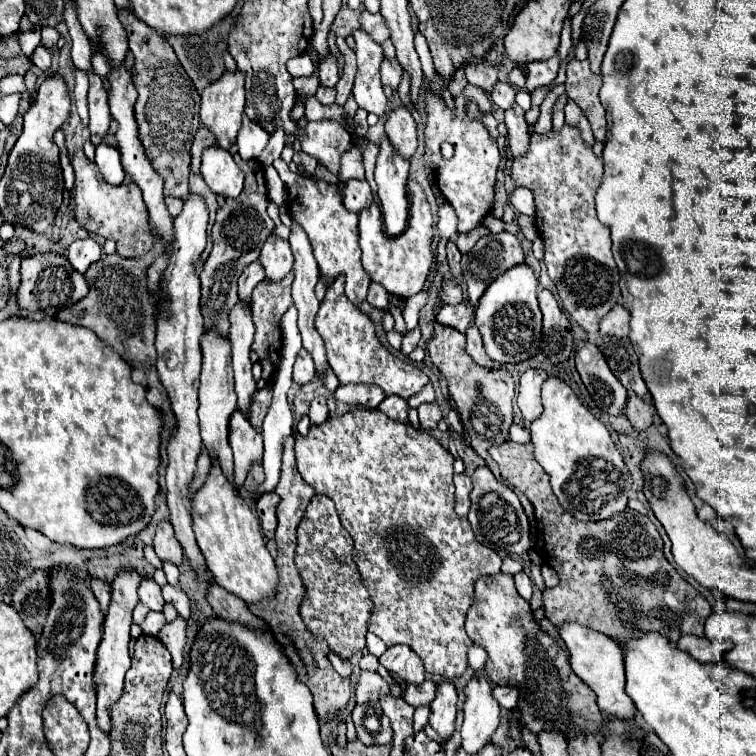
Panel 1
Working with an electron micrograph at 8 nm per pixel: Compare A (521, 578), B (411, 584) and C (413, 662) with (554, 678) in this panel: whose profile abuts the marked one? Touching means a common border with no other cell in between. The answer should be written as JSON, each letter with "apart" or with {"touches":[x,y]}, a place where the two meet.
{"A":{"touches":[517,591]},"B":{"touches":[472,604]},"C":"apart"}

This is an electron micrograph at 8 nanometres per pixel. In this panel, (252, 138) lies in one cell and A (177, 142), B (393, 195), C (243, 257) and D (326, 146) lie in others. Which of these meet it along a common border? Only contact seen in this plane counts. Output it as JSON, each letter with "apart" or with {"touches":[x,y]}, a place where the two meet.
{"A":"apart","B":"apart","C":{"touches":[243,158]},"D":"apart"}

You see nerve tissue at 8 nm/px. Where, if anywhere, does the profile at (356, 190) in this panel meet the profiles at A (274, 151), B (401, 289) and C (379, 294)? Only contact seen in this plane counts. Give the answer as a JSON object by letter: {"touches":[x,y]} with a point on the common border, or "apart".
{"A":"apart","B":{"touches":[366,206]},"C":"apart"}

